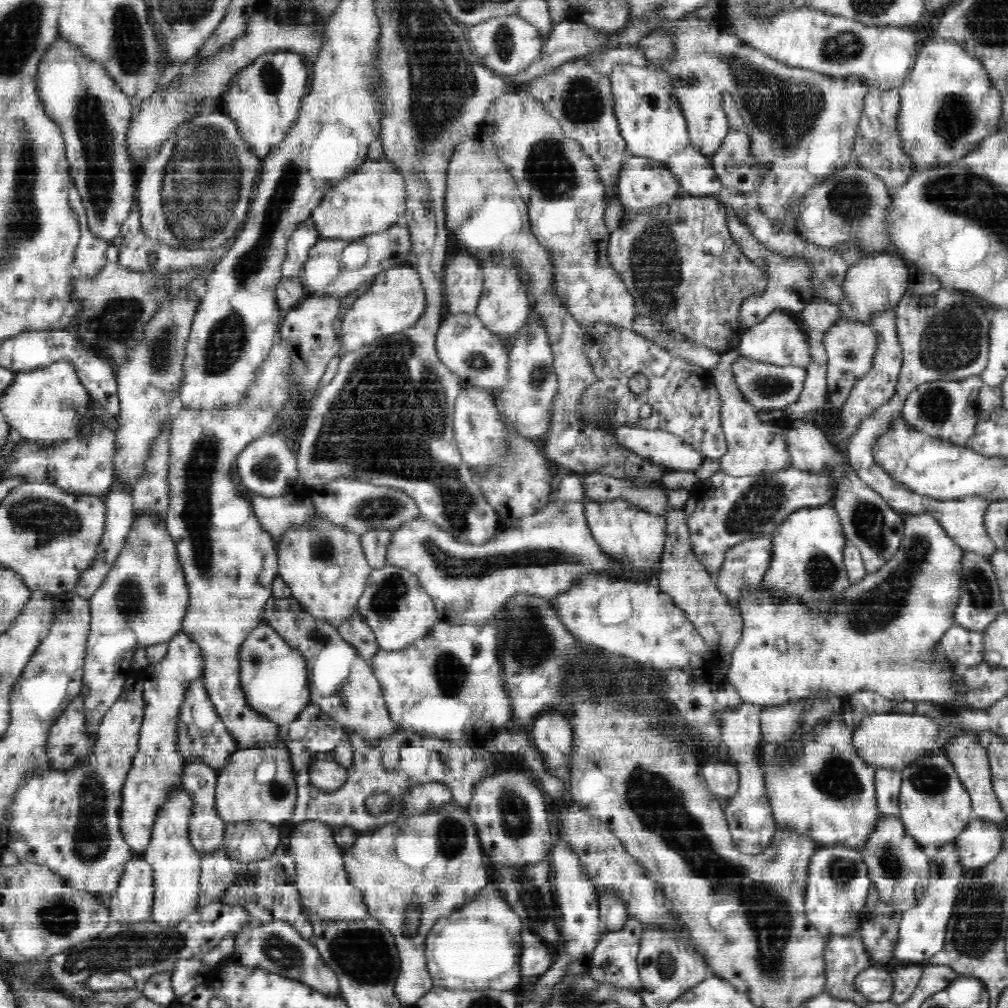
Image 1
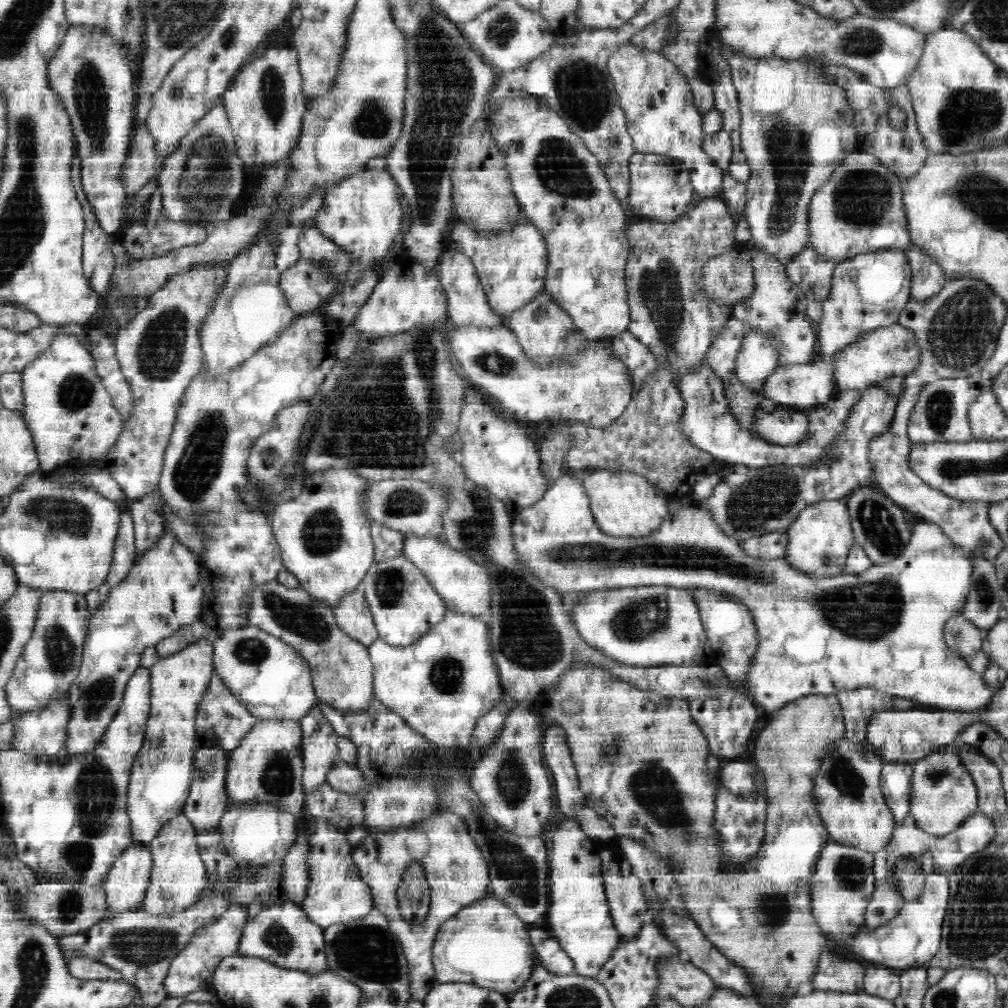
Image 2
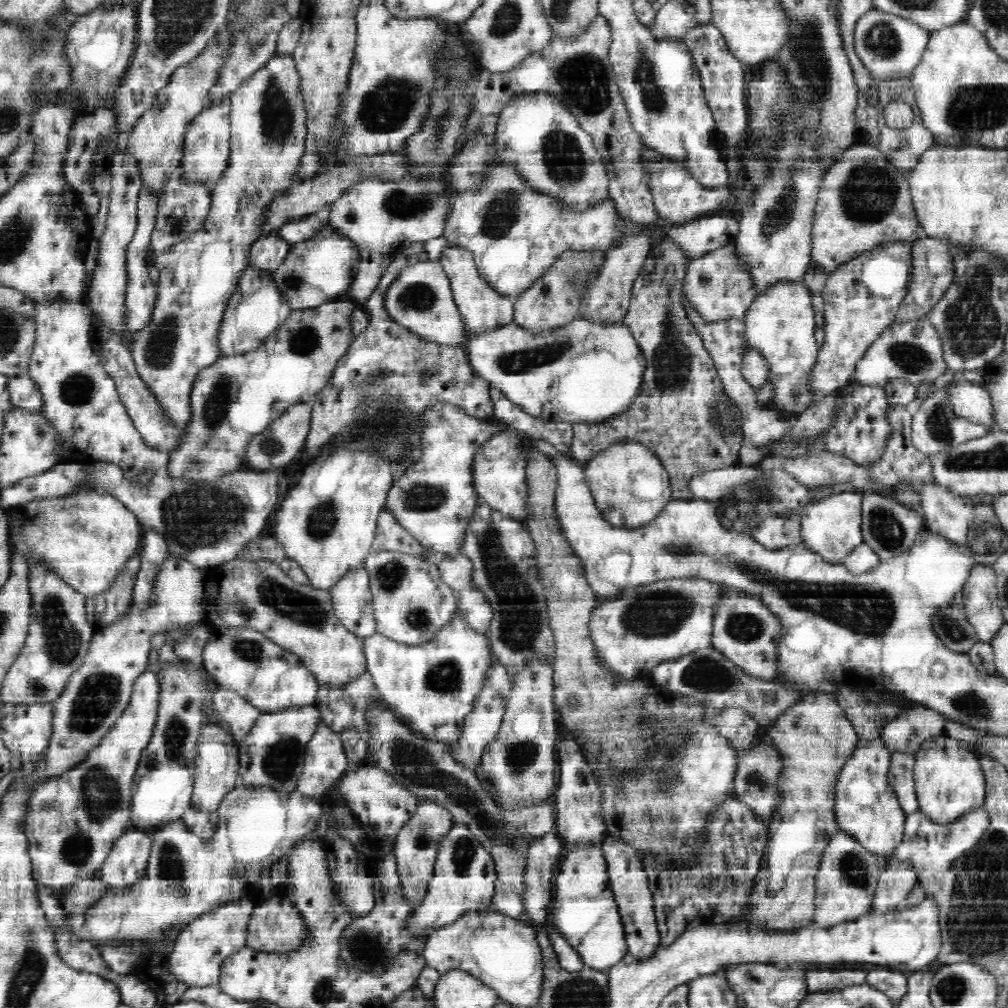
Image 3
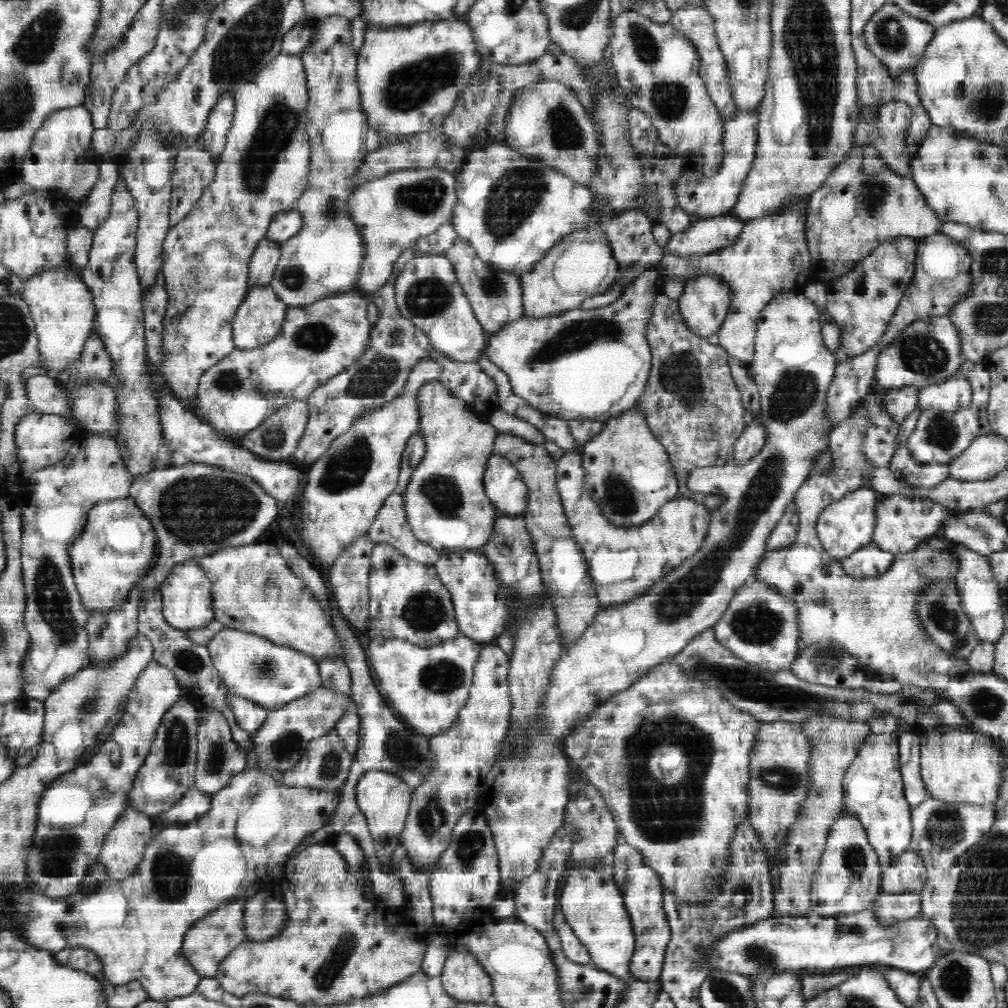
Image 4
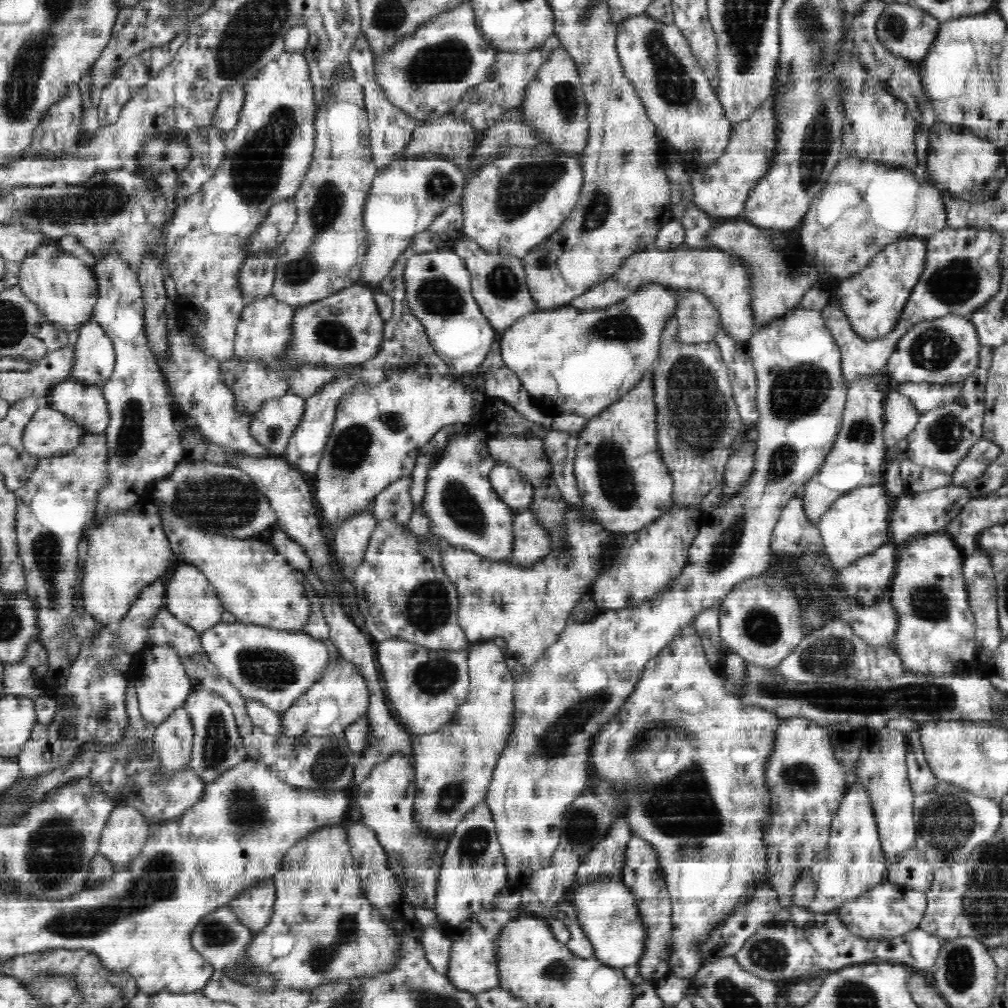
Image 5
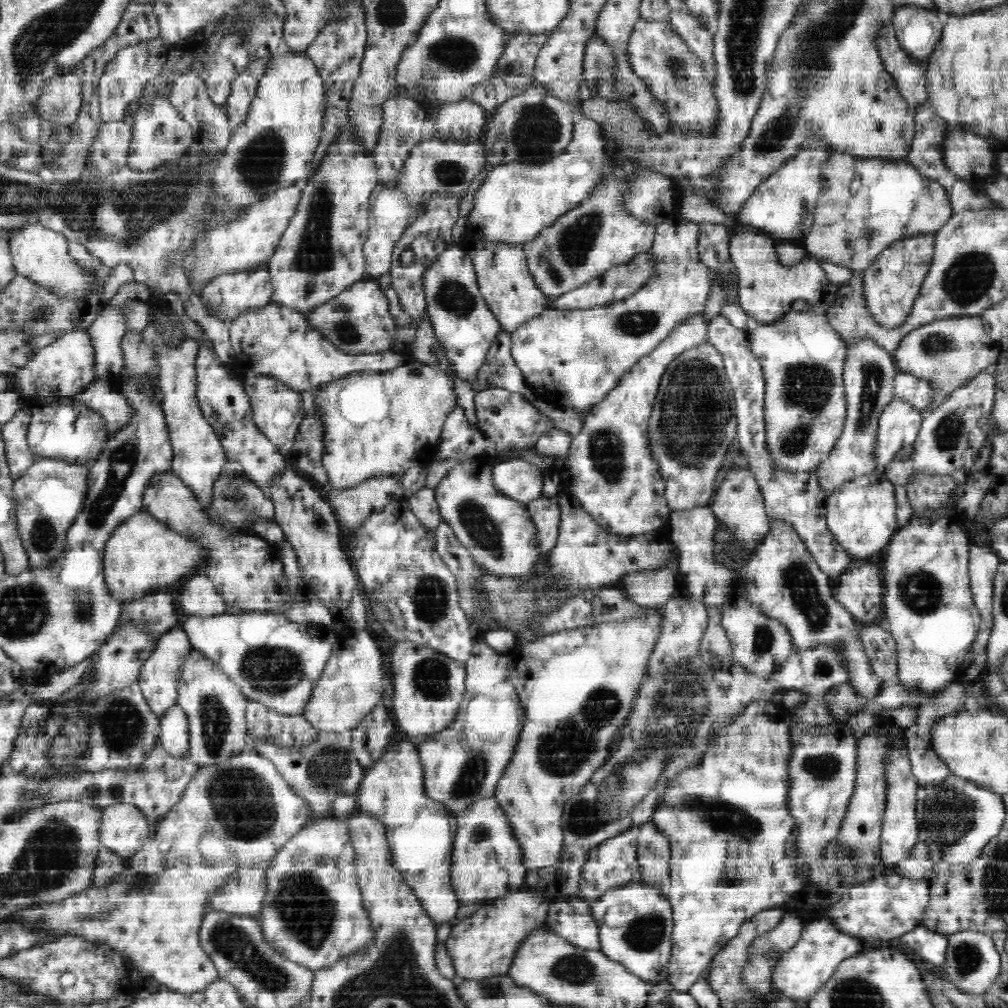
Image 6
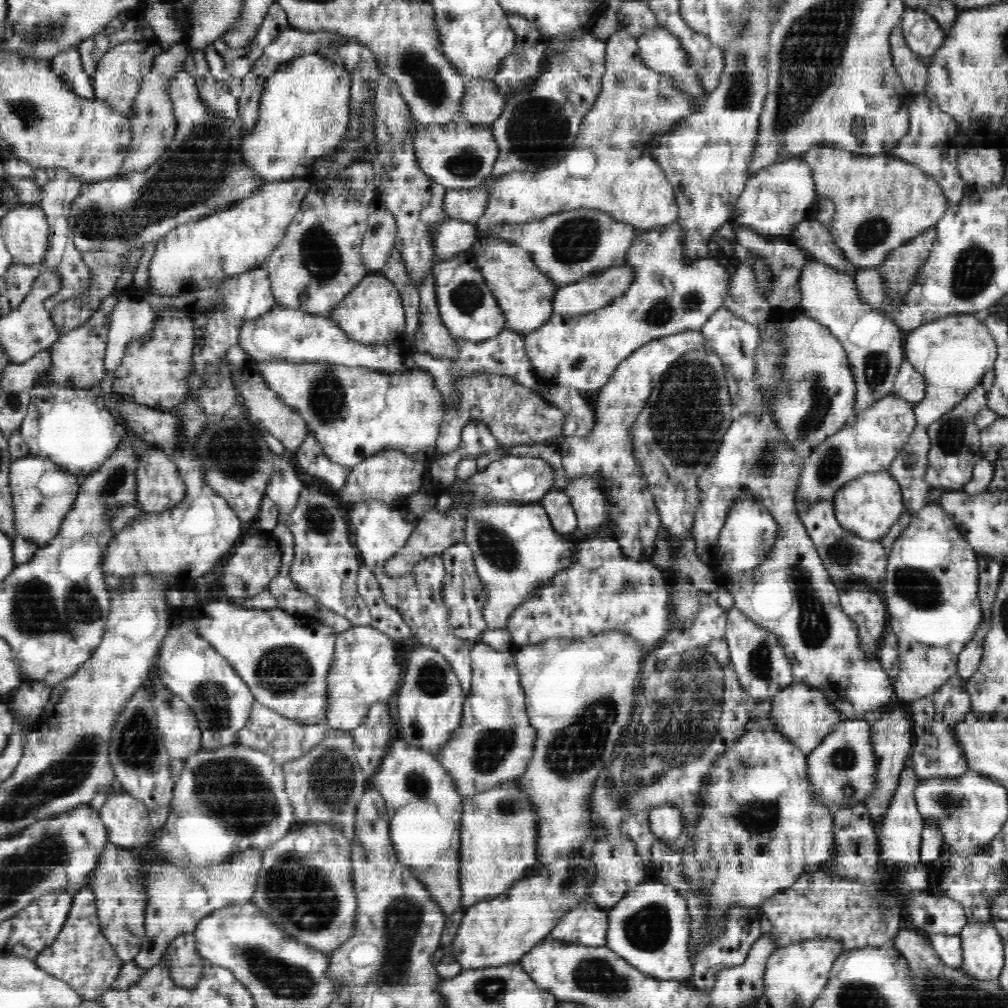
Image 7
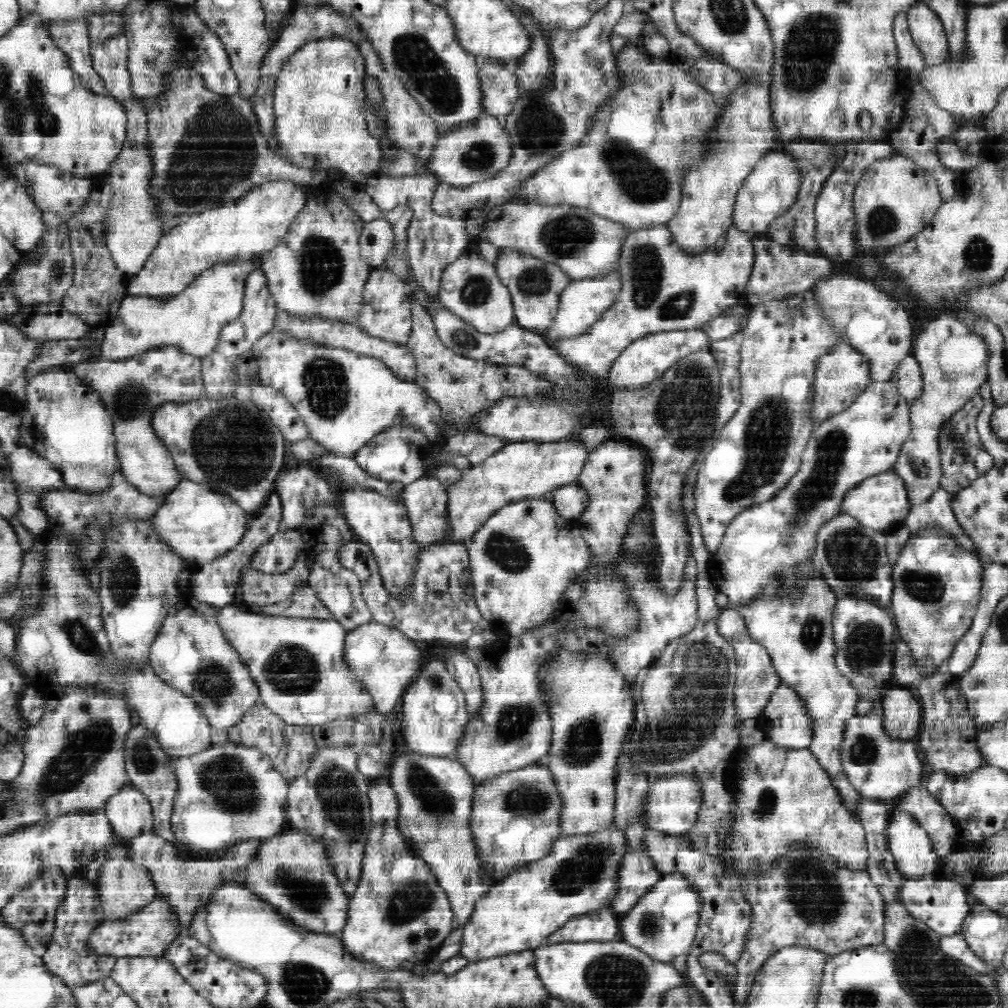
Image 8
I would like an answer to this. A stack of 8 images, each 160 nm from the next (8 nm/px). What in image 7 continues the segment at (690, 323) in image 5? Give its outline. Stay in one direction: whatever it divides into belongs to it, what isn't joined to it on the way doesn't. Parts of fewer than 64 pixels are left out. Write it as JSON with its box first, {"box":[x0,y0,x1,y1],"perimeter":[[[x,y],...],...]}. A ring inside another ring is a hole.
{"box":[558,330,706,560],"perimeter":[[[686,330],[666,336],[656,340],[650,340],[638,348],[631,356],[628,356],[612,373],[610,380],[606,382],[594,395],[595,414],[594,428],[590,436],[584,437],[566,437],[564,442],[558,447],[561,454],[562,466],[565,475],[569,480],[574,480],[574,476],[586,476],[586,472],[606,472],[606,480],[610,480],[610,502],[614,504],[614,512],[610,515],[610,532],[608,536],[616,539],[620,545],[621,551],[629,557],[636,560],[649,560],[654,552],[654,545],[661,530],[660,515],[658,507],[654,506],[654,495],[650,494],[650,486],[647,486],[646,475],[642,474],[642,465],[638,462],[638,457],[634,454],[634,443],[631,439],[631,426],[635,424],[634,420],[642,412],[646,400],[650,396],[653,388],[662,376],[669,371],[676,360],[688,352],[702,350],[706,347],[706,337],[702,335],[701,330]]]}

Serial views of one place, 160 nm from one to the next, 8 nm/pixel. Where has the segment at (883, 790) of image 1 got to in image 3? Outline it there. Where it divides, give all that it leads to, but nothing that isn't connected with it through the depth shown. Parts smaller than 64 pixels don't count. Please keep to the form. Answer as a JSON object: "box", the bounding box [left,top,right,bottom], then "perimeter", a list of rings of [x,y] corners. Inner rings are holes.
{"box":[889,752,919,816],"perimeter":[[[894,752],[890,761],[889,780],[894,795],[906,816],[919,811],[918,796],[914,781],[915,755]]]}

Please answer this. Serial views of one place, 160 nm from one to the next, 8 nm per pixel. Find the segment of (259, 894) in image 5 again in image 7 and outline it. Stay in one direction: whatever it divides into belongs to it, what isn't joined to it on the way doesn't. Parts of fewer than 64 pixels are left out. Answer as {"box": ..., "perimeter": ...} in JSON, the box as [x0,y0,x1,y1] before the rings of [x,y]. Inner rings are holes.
{"box":[133,849,263,970],"perimeter":[[[247,849],[240,852],[236,858],[232,856],[229,861],[222,864],[200,867],[165,864],[160,860],[146,860],[146,889],[147,909],[145,910],[145,939],[140,952],[133,962],[140,970],[148,970],[161,962],[166,949],[178,935],[193,933],[198,922],[215,911],[231,905],[244,905],[252,901],[258,874],[262,870],[263,852],[258,849]]]}

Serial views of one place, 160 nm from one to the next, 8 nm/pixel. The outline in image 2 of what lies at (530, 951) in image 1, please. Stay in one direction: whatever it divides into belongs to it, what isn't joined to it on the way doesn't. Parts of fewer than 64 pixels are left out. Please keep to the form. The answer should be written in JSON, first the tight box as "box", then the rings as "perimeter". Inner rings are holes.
{"box":[529,928,573,975],"perimeter":[[[532,928],[529,937],[531,944],[534,944],[536,964],[539,963],[552,974],[567,975],[573,972],[573,960],[562,950],[556,937],[542,938],[540,928]]]}

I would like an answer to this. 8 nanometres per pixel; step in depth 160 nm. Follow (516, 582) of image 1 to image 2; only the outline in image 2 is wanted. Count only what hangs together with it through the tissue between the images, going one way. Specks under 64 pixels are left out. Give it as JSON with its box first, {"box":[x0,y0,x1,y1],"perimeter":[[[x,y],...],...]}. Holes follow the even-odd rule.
{"box":[402,474,997,714],"perimeter":[[[564,474],[557,478],[552,483],[552,486],[548,487],[542,500],[515,512],[512,516],[513,526],[511,531],[513,532],[513,540],[516,541],[516,553],[517,556],[520,556],[520,560],[528,565],[530,573],[534,574],[534,577],[538,578],[542,584],[548,584],[550,588],[557,590],[559,594],[562,594],[562,592],[586,594],[587,591],[666,585],[694,589],[696,587],[704,587],[731,595],[736,600],[741,600],[742,604],[746,604],[750,609],[750,614],[754,616],[756,630],[758,630],[758,650],[753,654],[749,671],[745,674],[742,682],[746,683],[747,688],[749,688],[750,696],[755,700],[755,704],[759,704],[765,712],[774,714],[780,708],[784,708],[788,702],[794,702],[798,698],[811,695],[837,695],[842,690],[854,690],[860,687],[874,687],[880,692],[888,693],[892,696],[916,700],[920,704],[930,706],[933,710],[943,709],[944,711],[956,712],[984,711],[992,703],[993,696],[996,695],[997,690],[990,688],[985,683],[985,680],[982,680],[980,673],[970,668],[964,658],[952,652],[943,637],[946,620],[958,616],[963,604],[966,602],[972,577],[973,557],[962,547],[952,543],[941,527],[930,521],[923,520],[916,523],[911,530],[912,536],[909,540],[909,546],[905,548],[905,551],[900,556],[886,564],[874,564],[858,575],[844,572],[836,577],[810,577],[810,574],[794,569],[793,565],[789,564],[788,560],[785,560],[785,557],[774,558],[774,560],[754,560],[752,556],[749,556],[749,553],[745,552],[744,548],[741,548],[742,541],[737,540],[737,537],[730,536],[729,533],[722,532],[722,529],[717,527],[717,523],[713,520],[709,509],[701,508],[701,505],[697,505],[694,502],[684,505],[678,512],[669,512],[666,520],[650,536],[610,536],[609,533],[602,532],[597,525],[588,500],[588,493],[584,488],[583,482],[580,482],[580,478],[574,478],[572,474]],[[405,533],[402,543],[402,555],[404,555],[424,577],[429,578],[429,583],[434,590],[445,600],[447,612],[459,612],[480,616],[487,612],[491,606],[490,580],[486,565],[480,565],[468,555],[455,551],[444,539],[426,535],[418,536]]]}

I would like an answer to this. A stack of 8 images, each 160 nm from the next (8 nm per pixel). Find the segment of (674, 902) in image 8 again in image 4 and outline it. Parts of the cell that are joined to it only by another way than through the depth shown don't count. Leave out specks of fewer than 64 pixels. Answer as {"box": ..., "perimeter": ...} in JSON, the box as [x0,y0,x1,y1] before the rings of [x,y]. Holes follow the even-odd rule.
{"box":[558,861,635,979],"perimeter":[[[608,861],[594,867],[571,867],[560,888],[558,910],[566,916],[573,933],[586,945],[591,962],[600,970],[626,979],[630,976],[635,938],[630,914],[626,911],[621,889],[612,878],[612,870]]]}

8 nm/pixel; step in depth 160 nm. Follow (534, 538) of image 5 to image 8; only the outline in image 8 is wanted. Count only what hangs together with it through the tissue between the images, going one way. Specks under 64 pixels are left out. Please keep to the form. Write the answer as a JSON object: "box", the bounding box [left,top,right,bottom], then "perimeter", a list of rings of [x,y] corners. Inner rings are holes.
{"box":[549,482,589,521],"perimeter":[[[575,482],[554,489],[549,497],[557,508],[558,516],[568,521],[578,519],[589,504],[589,493]]]}

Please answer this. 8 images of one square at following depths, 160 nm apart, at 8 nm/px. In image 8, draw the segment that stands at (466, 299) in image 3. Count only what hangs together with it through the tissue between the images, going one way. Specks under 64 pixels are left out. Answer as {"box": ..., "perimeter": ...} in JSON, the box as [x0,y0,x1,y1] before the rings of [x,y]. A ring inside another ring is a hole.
{"box":[493,249,573,334],"perimeter":[[[500,249],[493,265],[498,278],[512,294],[515,325],[528,331],[544,334],[554,323],[562,292],[573,282],[557,264],[510,249]]]}

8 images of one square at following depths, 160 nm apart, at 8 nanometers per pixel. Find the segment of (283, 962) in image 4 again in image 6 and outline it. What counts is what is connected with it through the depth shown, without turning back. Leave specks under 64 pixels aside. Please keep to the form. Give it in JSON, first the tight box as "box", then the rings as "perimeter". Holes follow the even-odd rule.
{"box":[259,818,374,972],"perimeter":[[[328,818],[306,824],[298,835],[290,838],[282,851],[271,860],[267,871],[267,892],[259,915],[265,940],[288,960],[317,972],[334,964],[352,951],[366,948],[374,937],[369,916],[363,906],[363,896],[357,883],[355,851],[349,828],[342,819]]]}

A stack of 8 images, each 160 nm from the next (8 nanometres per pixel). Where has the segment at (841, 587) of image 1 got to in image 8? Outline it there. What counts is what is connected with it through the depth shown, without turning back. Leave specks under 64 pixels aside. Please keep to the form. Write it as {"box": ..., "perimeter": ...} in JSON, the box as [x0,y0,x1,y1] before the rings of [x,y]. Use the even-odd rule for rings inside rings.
{"box":[841,469,911,532],"perimeter":[[[891,469],[857,484],[844,498],[841,512],[849,514],[858,520],[860,524],[876,531],[885,532],[894,524],[904,522],[911,506],[909,505],[909,492],[905,487],[905,480]]]}

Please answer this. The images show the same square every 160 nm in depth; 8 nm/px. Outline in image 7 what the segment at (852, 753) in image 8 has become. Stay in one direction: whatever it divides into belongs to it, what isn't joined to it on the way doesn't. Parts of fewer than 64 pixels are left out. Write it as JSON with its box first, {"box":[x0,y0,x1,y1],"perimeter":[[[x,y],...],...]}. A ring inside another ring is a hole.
{"box":[807,719,878,815],"perimeter":[[[862,719],[843,720],[834,727],[834,732],[807,754],[810,789],[832,815],[863,803],[878,786],[877,757],[870,740],[871,728],[872,724]]]}

